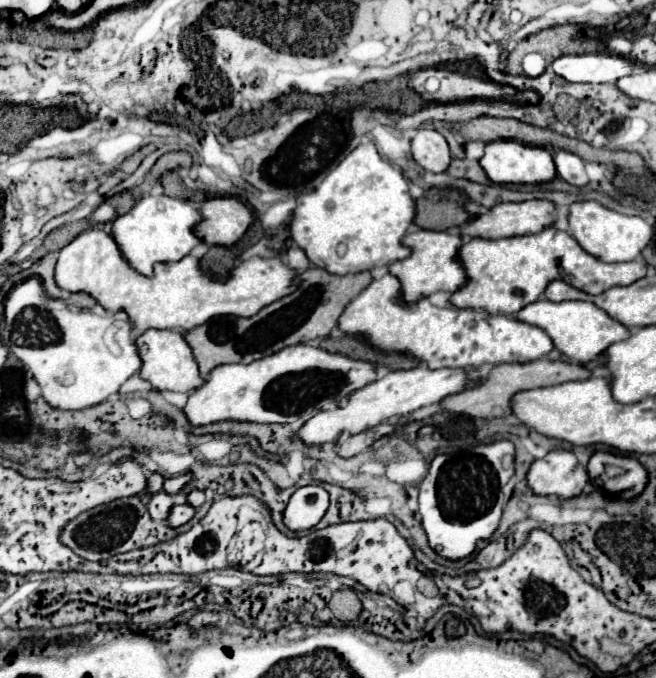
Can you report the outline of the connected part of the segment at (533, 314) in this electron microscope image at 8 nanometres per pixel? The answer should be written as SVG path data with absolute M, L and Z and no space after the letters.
M538 300L528 304L518 312L518 318L522 322L534 324L542 328L554 342L554 346L568 356L574 362L592 362L592 360L602 360L606 358L608 346L614 342L626 340L630 336L630 330L608 316L602 308L598 308L592 302L582 302L582 300L570 300L570 302L550 302L550 300Z

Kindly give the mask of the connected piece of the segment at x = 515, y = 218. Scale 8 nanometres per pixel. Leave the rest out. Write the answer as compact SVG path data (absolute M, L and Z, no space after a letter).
M526 200L496 204L488 214L468 222L462 236L478 238L512 238L536 234L552 226L556 218L556 204L550 200Z

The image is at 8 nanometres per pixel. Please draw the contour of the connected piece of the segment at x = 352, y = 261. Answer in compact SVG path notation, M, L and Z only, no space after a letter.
M362 142L322 180L318 190L312 190L298 198L290 224L290 234L314 266L326 268L332 274L352 274L408 258L410 248L402 244L402 238L414 218L416 202L410 196L410 186L404 178L404 172L384 160L372 142Z

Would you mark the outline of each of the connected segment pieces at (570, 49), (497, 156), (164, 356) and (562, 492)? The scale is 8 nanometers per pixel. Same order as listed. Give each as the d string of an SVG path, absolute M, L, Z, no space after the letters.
M554 26L524 38L512 50L506 64L506 72L522 74L522 58L528 52L538 52L544 56L546 64L552 64L552 60L564 54L588 54L588 52L602 52L602 50L604 50L602 40L580 36L580 26Z
M494 140L484 146L484 156L480 158L482 168L488 178L496 184L540 184L550 182L556 176L552 154L542 146L530 146L518 140Z
M146 330L136 338L138 354L142 358L142 370L140 376L148 380L156 390L172 390L172 392L192 392L204 384L204 378L200 376L196 358L192 354L192 348L188 348L188 342L182 334L174 330Z
M550 450L544 458L532 462L528 470L528 486L542 496L554 494L560 498L574 498L582 494L588 472L570 450Z

